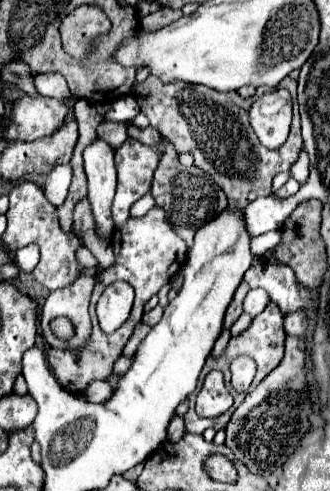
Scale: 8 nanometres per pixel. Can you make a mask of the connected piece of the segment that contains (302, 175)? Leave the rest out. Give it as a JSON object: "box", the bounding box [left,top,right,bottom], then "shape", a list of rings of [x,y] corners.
{"box":[292,150,308,184],"shape":[[[304,150],[300,152],[300,158],[296,160],[296,164],[292,166],[292,176],[294,176],[300,184],[304,184],[306,176],[308,176],[308,156],[306,156]]]}

